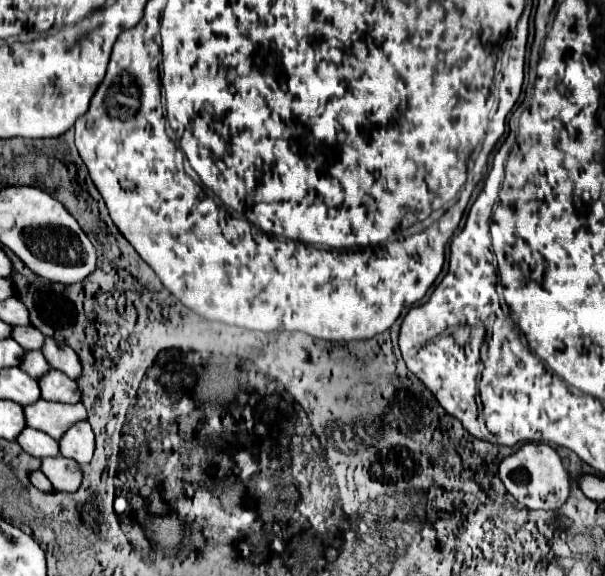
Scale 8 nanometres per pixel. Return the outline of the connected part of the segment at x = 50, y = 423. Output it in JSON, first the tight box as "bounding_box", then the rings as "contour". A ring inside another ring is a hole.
{"bounding_box":[24,401,86,441],"contour":[[[34,401],[32,405],[24,405],[24,417],[26,417],[26,425],[38,431],[48,433],[50,437],[54,437],[56,441],[62,437],[64,429],[68,429],[68,425],[74,425],[80,419],[86,419],[86,409],[82,403],[52,403],[52,401]]]}

